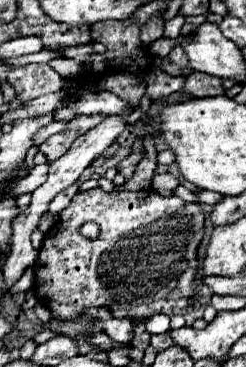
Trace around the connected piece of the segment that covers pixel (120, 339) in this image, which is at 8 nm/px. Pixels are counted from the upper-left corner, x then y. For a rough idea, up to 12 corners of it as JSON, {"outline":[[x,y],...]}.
{"outline":[[129,319],[99,323],[115,343],[131,345],[135,335]]}

